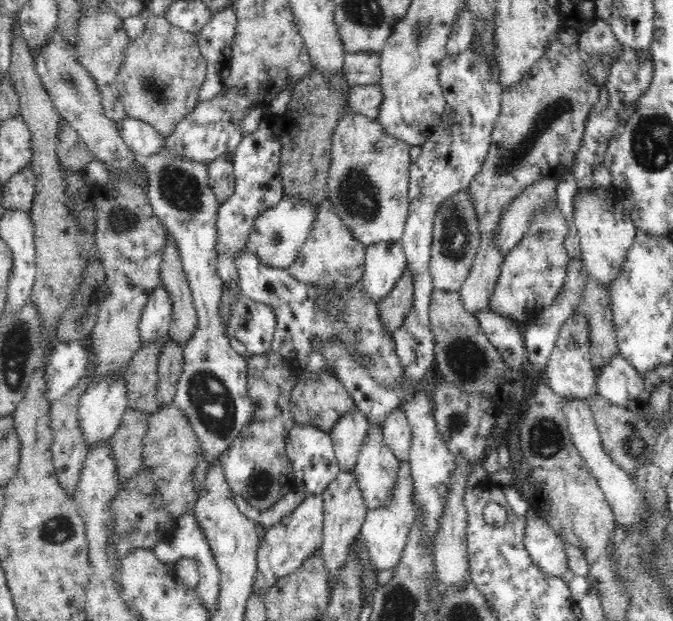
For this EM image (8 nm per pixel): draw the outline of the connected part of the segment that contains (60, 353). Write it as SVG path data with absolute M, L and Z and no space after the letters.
M87 337L75 342L57 342L45 368L46 398L54 402L74 388L88 367Z

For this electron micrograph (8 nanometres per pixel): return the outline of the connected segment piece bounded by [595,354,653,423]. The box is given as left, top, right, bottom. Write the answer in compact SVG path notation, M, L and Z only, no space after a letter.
M618 354L595 373L596 394L612 404L626 407L645 423L649 421L653 415L648 407L650 394L645 391L640 373L628 360Z

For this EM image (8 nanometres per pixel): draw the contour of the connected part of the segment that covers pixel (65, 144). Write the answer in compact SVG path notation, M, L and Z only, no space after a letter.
M60 119L59 141L57 144L58 156L62 168L67 171L84 170L87 164L94 159L90 149L84 144L79 133L74 130L67 120Z

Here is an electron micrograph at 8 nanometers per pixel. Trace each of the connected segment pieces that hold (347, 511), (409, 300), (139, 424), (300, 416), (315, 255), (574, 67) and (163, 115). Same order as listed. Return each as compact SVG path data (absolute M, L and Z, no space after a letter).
M340 469L335 479L321 493L323 498L323 541L320 552L330 575L330 588L335 587L338 575L348 560L348 553L354 539L359 536L368 507L353 471Z
M406 269L394 289L379 303L384 331L394 333L404 324L414 306L414 290L414 279L411 272Z
M128 408L120 422L120 427L110 440L112 458L116 459L119 486L123 486L123 482L132 478L143 465L143 442L148 424L148 414Z
M297 370L296 384L291 392L291 411L296 424L314 426L330 433L336 422L355 406L354 399L345 386L330 372L308 372Z
M326 198L317 205L317 213L308 233L307 241L299 250L296 260L287 271L302 284L320 285L337 291L352 287L361 282L365 265L366 245L357 241L344 221L336 213L332 201Z
M557 33L550 38L551 41L544 50L544 54L532 66L525 78L502 92L502 108L494 124L491 144L486 160L480 172L473 178L468 188L472 197L476 214L480 219L480 246L475 256L467 280L458 291L462 305L468 313L476 315L478 312L489 309L490 298L496 290L498 277L503 265L504 254L500 252L495 240L496 229L501 221L503 210L525 188L541 179L559 179L574 164L574 158L579 151L583 140L585 126L589 112L598 102L598 95L602 86L606 86L611 66L616 62L611 56L590 56L580 50L577 44L562 44L557 39Z
M164 17L148 18L144 32L129 41L125 59L117 74L117 85L128 117L150 124L163 137L172 134L176 125L199 103L199 92L206 81L207 64L197 45L196 34L168 23Z

